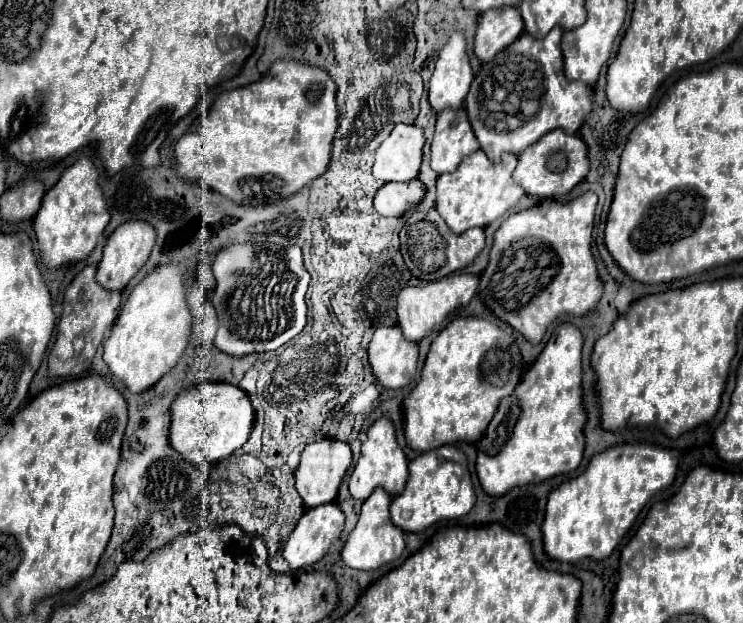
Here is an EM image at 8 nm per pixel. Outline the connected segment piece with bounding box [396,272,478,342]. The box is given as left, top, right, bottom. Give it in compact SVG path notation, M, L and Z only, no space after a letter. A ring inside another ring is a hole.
M454 272L446 278L440 278L436 282L430 282L426 286L406 286L398 294L398 326L402 328L402 336L408 342L420 342L428 332L432 332L436 326L440 326L450 312L454 312L458 306L468 306L472 296L478 290L478 276L468 272Z

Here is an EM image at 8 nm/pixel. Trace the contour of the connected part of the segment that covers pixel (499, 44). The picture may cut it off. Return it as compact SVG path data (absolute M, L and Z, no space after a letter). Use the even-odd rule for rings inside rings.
M518 8L490 10L480 14L474 34L474 54L480 62L492 60L500 50L512 44L524 30Z

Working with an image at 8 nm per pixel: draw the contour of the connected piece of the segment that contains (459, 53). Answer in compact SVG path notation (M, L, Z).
M454 32L450 42L444 46L436 60L436 68L428 86L428 102L434 112L458 110L464 104L464 98L470 90L474 78L468 54L466 40L462 32Z

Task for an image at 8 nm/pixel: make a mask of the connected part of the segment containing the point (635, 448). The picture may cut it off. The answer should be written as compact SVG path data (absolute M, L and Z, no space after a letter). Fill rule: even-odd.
M620 444L596 454L586 472L548 494L546 516L542 522L544 552L560 562L608 558L630 530L644 504L674 482L676 466L676 450L652 444Z

